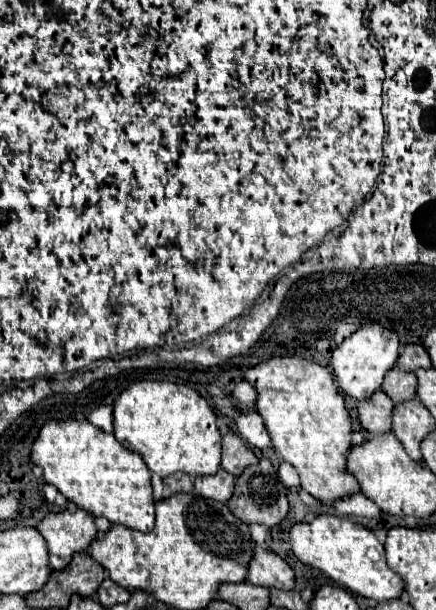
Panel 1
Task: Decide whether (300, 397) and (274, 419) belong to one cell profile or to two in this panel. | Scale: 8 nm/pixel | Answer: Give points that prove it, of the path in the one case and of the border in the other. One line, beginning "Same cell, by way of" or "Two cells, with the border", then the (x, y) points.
Same cell, by way of (287, 406)

